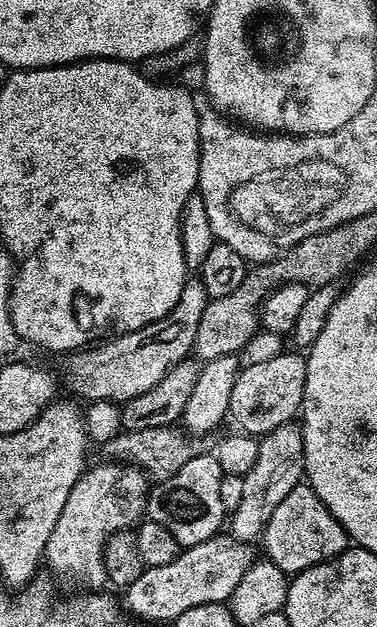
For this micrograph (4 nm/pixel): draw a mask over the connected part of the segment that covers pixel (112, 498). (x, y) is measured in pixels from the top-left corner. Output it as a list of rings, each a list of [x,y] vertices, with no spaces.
[[[101,460],[98,466],[90,465],[71,488],[63,512],[55,522],[55,532],[47,540],[44,565],[50,566],[61,578],[74,582],[77,588],[97,592],[106,585],[103,568],[105,542],[120,530],[136,527],[146,517],[149,505],[150,479],[145,471],[124,462]]]

